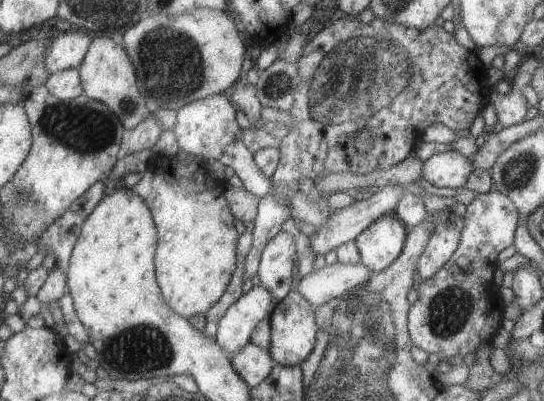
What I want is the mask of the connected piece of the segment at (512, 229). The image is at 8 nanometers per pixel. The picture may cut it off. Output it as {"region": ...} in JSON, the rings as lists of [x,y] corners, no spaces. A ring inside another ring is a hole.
{"region":[[[492,191],[477,194],[474,201],[467,206],[464,219],[464,229],[457,251],[449,257],[449,261],[433,277],[418,281],[415,289],[419,294],[419,299],[411,305],[408,314],[408,331],[413,344],[432,355],[433,359],[441,361],[475,353],[479,345],[483,345],[487,340],[492,340],[495,333],[502,327],[505,304],[494,277],[499,265],[499,253],[514,243],[519,225],[519,211],[509,197]]]}

